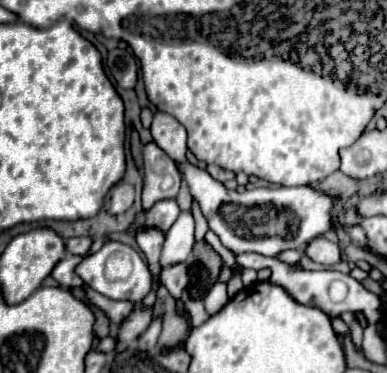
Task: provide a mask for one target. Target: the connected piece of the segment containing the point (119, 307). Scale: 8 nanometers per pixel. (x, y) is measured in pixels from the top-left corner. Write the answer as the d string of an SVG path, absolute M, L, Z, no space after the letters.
M85 285L85 291L87 291L87 295L91 297L91 301L99 307L99 309L103 309L107 315L109 315L109 319L111 319L111 323L121 323L121 321L125 321L125 317L129 317L129 313L133 311L133 301L113 301L113 299L107 299L107 297L103 297L101 293L95 293L95 291L91 291L87 285Z

